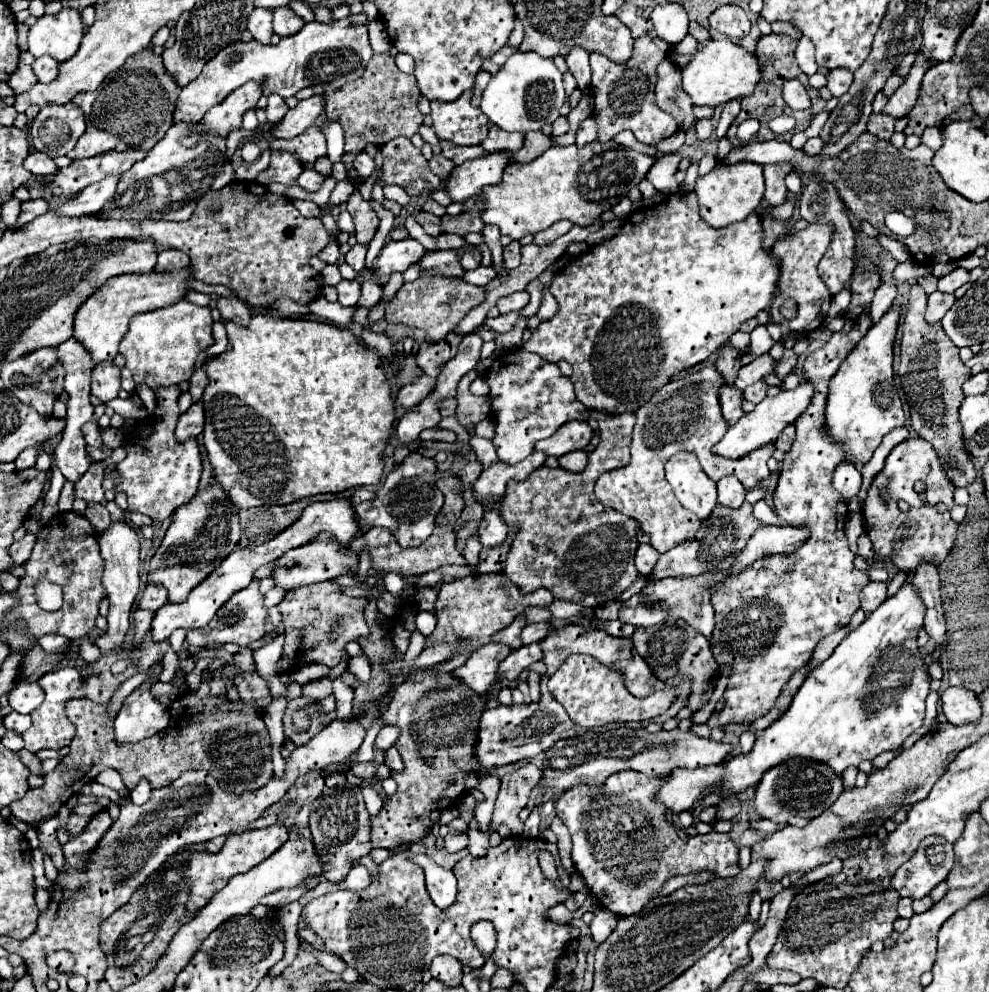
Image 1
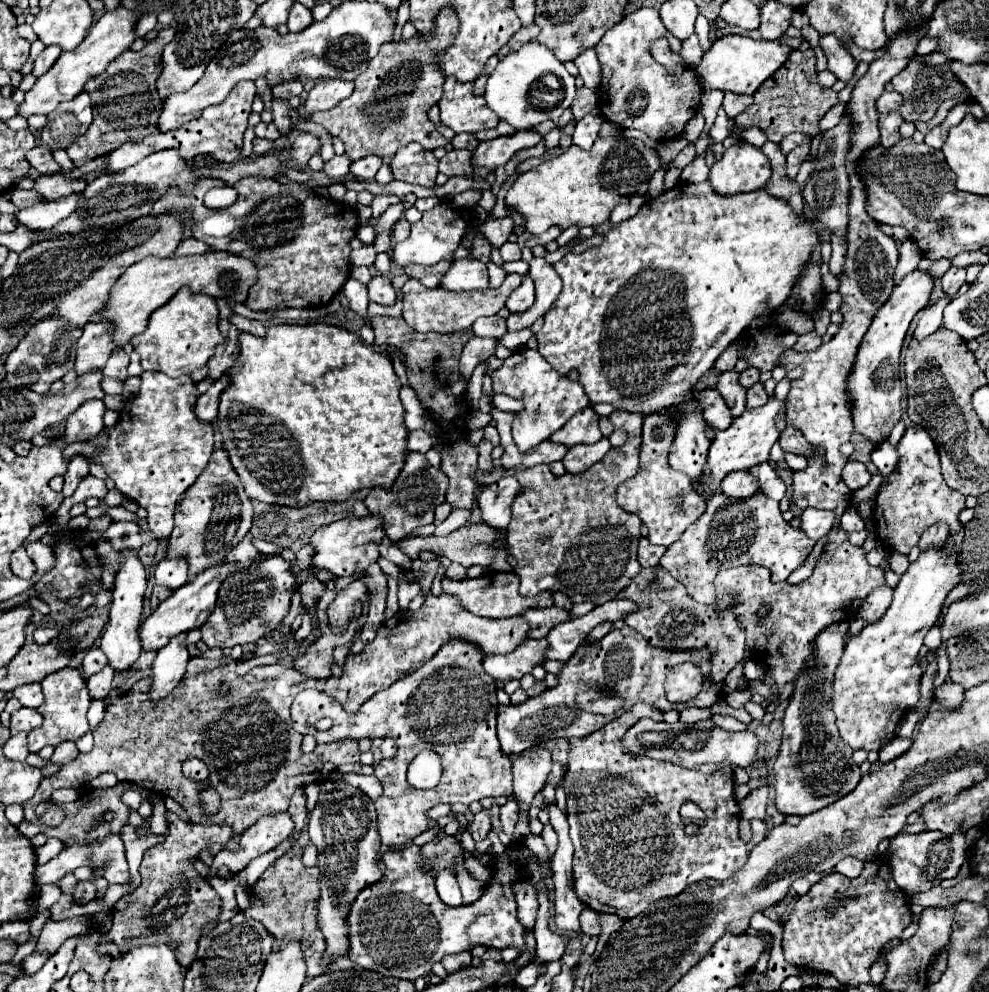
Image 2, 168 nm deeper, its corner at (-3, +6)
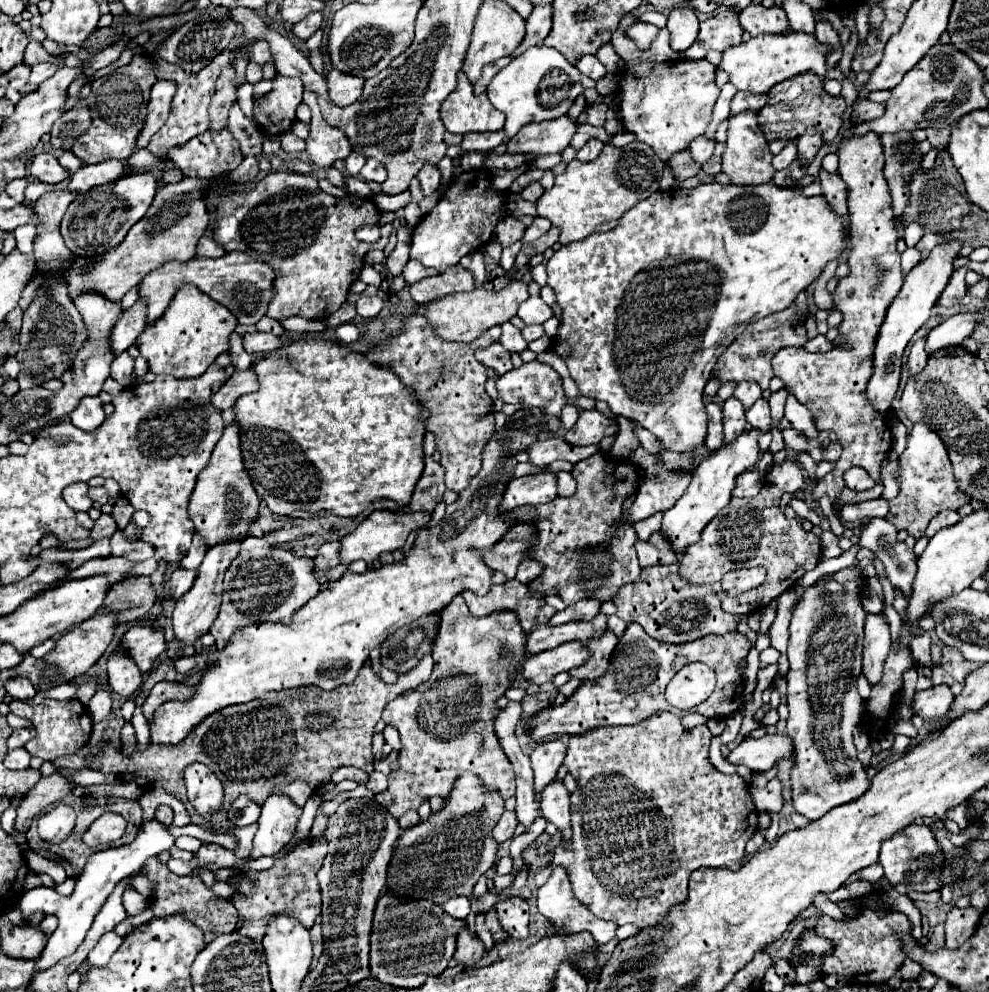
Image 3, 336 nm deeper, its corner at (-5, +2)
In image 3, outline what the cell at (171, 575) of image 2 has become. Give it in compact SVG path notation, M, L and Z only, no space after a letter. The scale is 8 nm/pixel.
M195 534L195 540L193 540L189 552L185 554L185 558L179 560L179 566L177 566L177 568L197 570L199 564L201 564L201 560L203 560L203 556L205 556L205 552L207 552L207 544L205 544L205 540L203 540L201 536Z

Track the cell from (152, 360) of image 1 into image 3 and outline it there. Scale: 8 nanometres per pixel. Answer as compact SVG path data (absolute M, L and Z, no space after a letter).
M185 284L173 296L173 300L167 306L165 314L153 326L149 326L141 332L135 346L139 348L141 356L147 360L149 372L153 372L153 374L171 374L171 376L177 376L179 380L189 380L189 378L201 376L221 352L229 350L229 334L235 330L235 324L237 324L237 318L225 306L221 306L215 300L211 300L209 296L201 294L197 286Z

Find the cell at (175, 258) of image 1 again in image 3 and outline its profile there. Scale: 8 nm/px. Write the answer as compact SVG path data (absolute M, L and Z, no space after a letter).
M203 236L197 244L197 254L195 256L223 256L223 254L225 254L225 250L213 238Z

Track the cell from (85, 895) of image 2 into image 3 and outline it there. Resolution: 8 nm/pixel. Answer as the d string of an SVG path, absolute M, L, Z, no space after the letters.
M149 820L149 822L143 822L137 838L131 844L125 844L119 848L109 848L103 852L95 852L87 860L83 872L75 878L75 892L71 896L61 896L59 892L55 892L53 888L47 888L47 886L37 886L37 888L27 890L19 900L19 910L23 916L31 916L35 912L45 912L45 914L57 916L57 920L59 920L57 930L49 938L41 958L35 964L35 972L41 972L41 970L53 966L55 962L59 962L61 958L71 956L77 950L77 946L83 942L87 930L93 924L95 914L101 910L101 904L105 904L105 900L109 898L113 888L121 880L133 876L145 864L145 860L149 856L157 856L157 854L169 850L173 846L173 842L175 842L175 838L167 832L167 828L161 822Z

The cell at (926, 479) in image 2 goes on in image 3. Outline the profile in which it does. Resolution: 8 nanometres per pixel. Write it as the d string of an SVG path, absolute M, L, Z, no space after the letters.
M915 424L907 436L907 448L899 456L901 462L901 492L897 498L889 500L889 514L885 520L893 522L897 530L907 530L909 536L919 540L925 534L929 520L943 510L959 510L969 504L969 496L961 492L953 480L951 462L947 458L945 444L941 438L929 430L925 424Z

